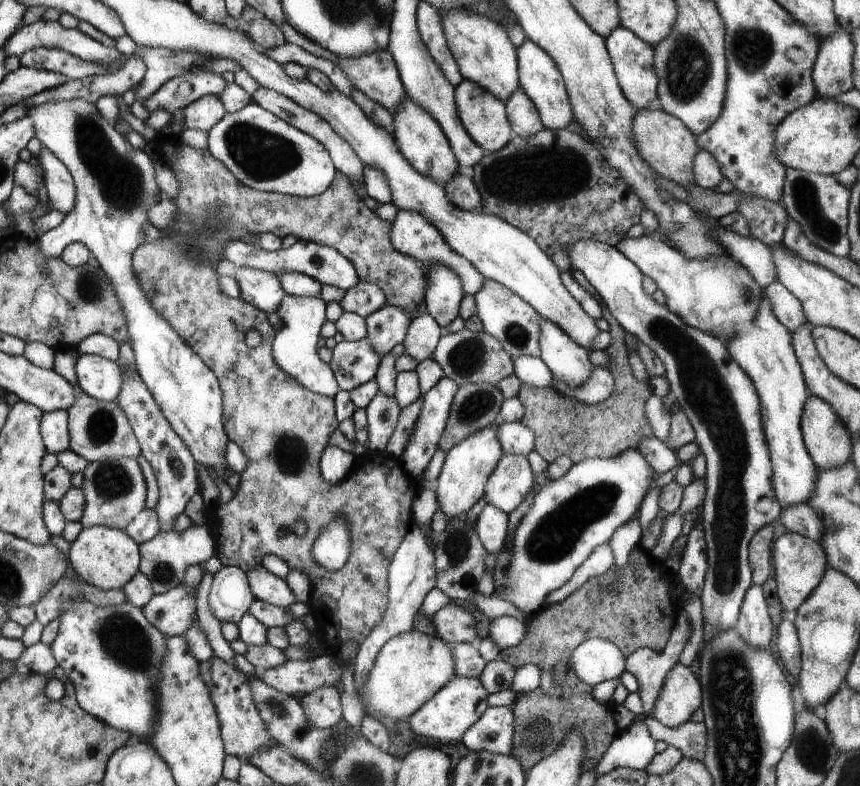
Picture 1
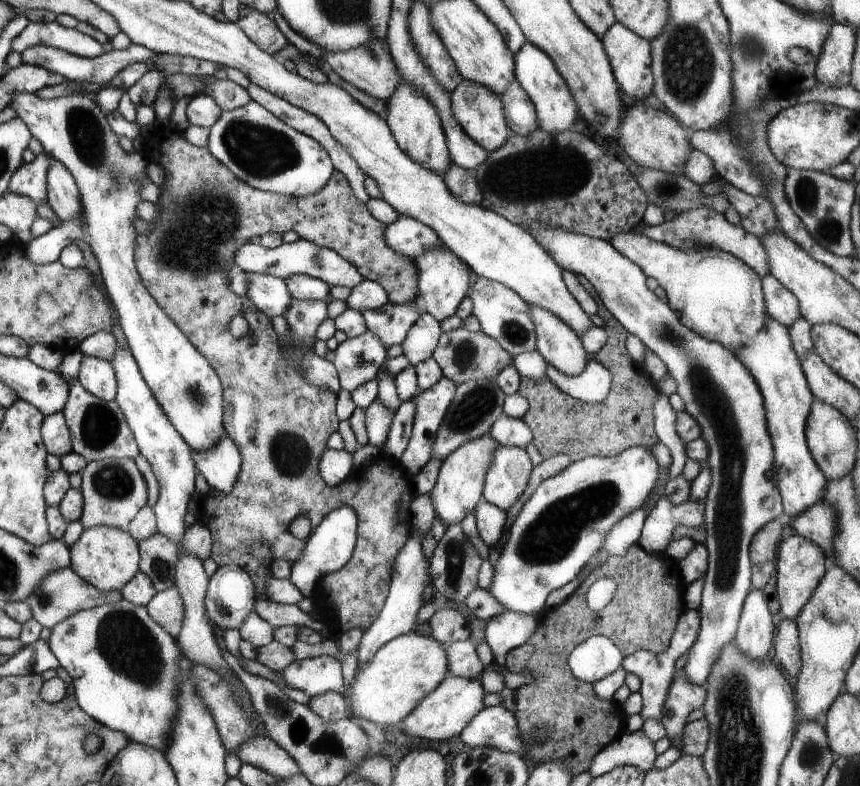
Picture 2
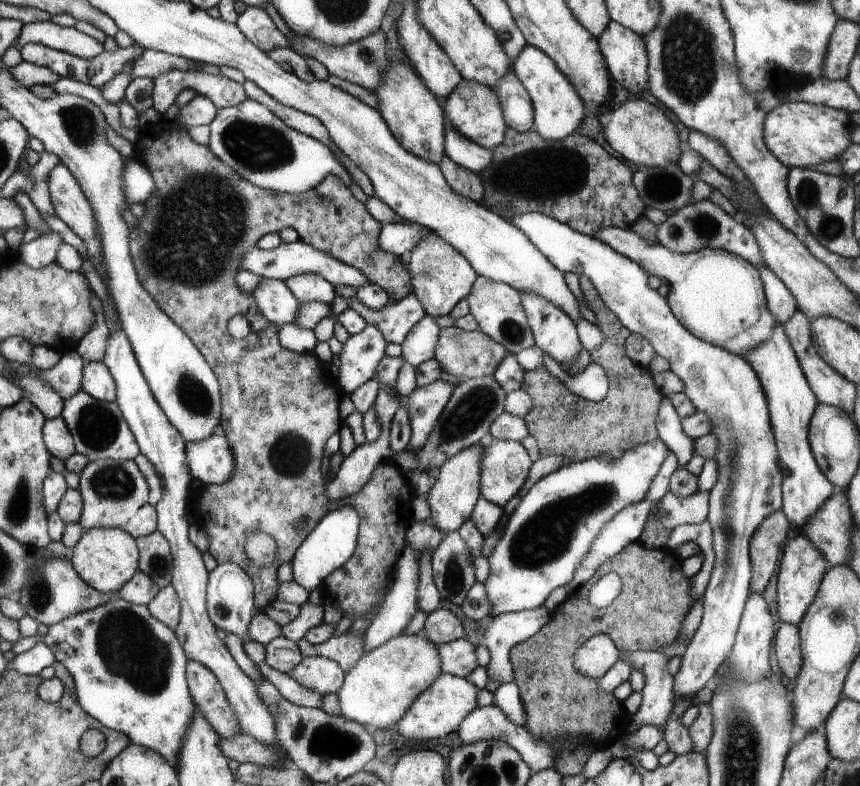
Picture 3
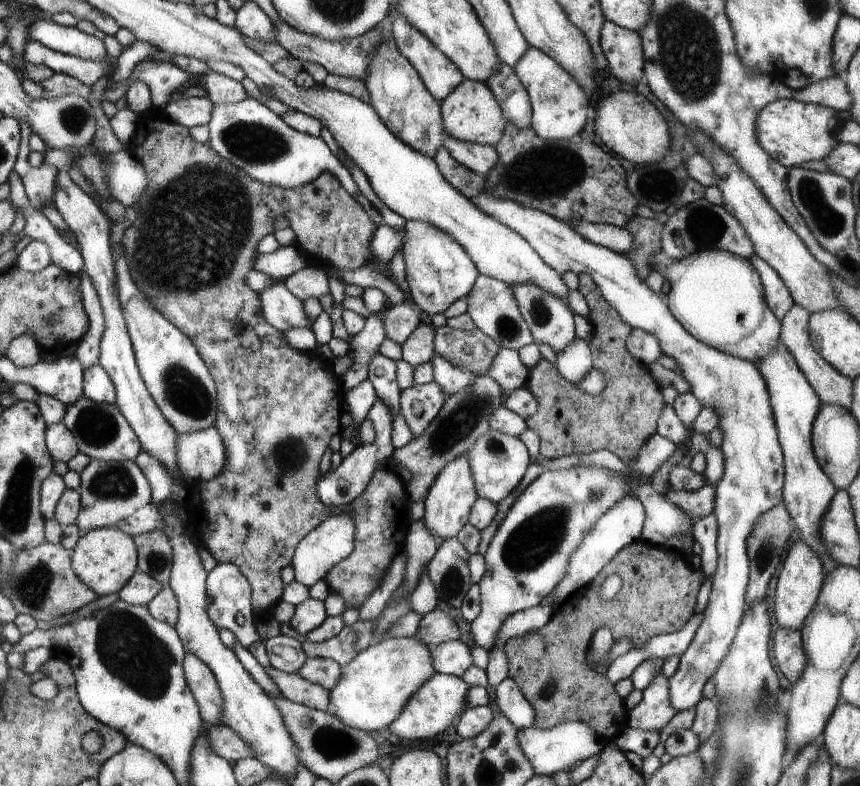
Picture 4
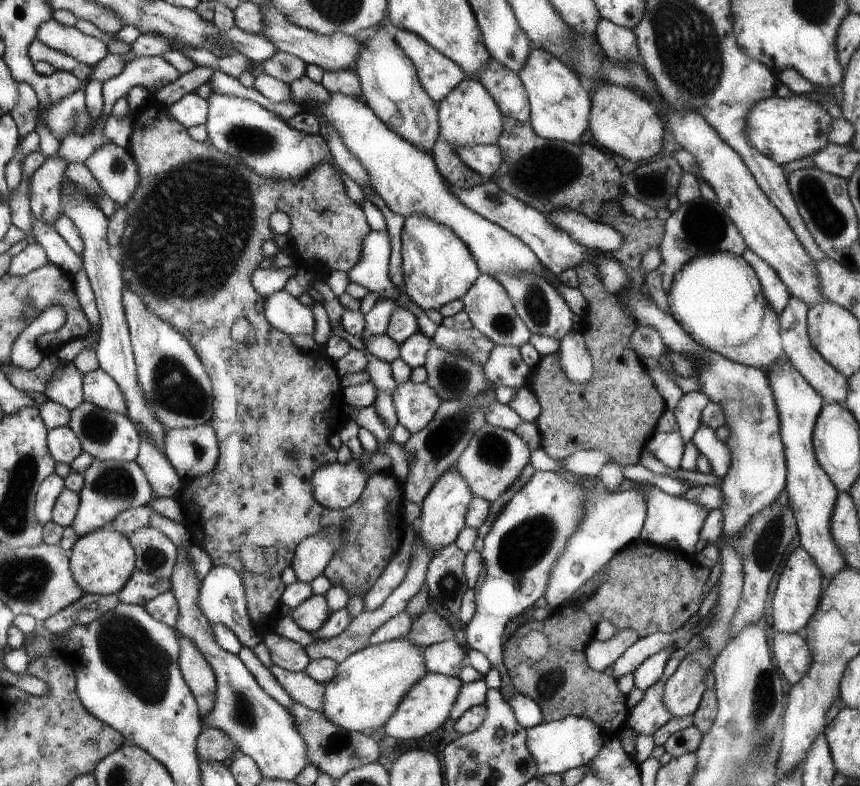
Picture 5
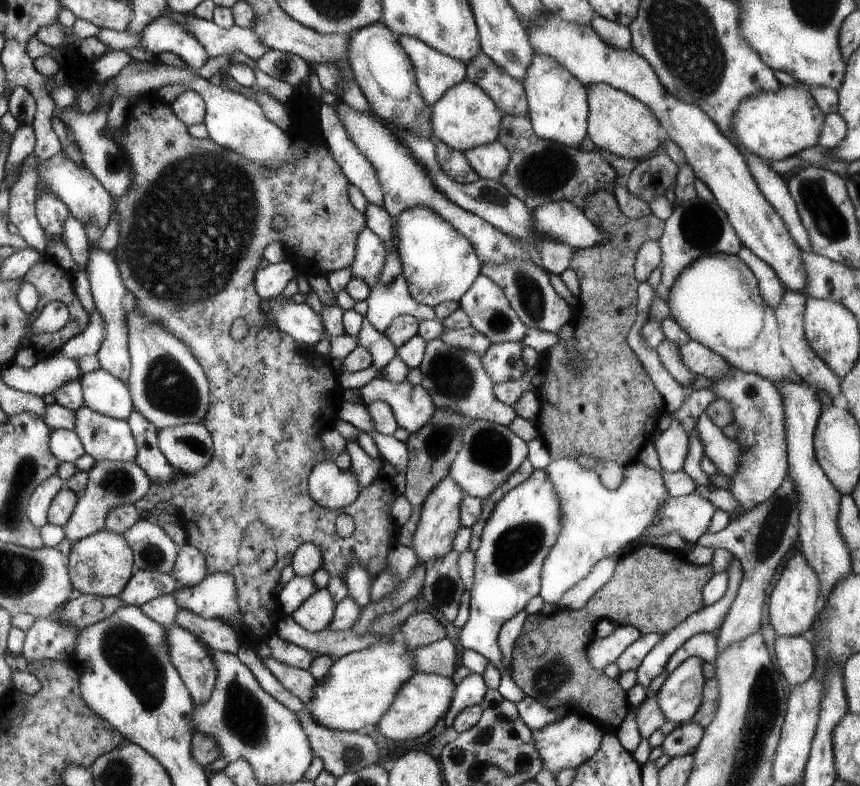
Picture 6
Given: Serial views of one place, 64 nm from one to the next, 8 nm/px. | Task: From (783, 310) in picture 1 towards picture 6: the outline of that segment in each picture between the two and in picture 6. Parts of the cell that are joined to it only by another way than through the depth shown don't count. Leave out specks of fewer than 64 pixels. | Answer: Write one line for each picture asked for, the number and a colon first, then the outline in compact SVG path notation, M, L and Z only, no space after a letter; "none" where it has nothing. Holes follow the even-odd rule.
2: M767 274L761 282L763 282L767 316L771 316L779 324L791 328L801 318L797 298L771 274Z
3: M759 268L759 276L763 282L763 292L765 292L765 304L769 314L775 318L777 324L785 326L787 320L797 312L797 302L793 294L787 290L787 286L767 268Z
4: M755 254L749 258L749 262L755 266L763 290L765 290L765 302L771 310L771 314L777 316L777 320L783 320L783 316L789 312L789 308L795 304L795 300L791 298L787 286L783 284L783 280L777 276L777 272L761 258L757 258Z
5: M745 250L745 252L743 252L743 258L745 258L745 262L755 270L755 274L757 274L757 278L759 278L759 282L761 282L763 296L765 296L767 304L771 306L771 310L777 312L777 314L781 314L783 308L787 306L789 298L791 298L787 286L781 282L781 278L775 274L775 270L773 270L765 260L761 260L755 252Z
6: M741 246L741 250L735 254L739 256L739 260L743 260L743 264L747 264L747 268L751 270L751 274L757 278L759 282L759 292L761 298L765 300L767 306L771 306L771 310L775 310L783 298L783 282L775 276L775 272L761 260L757 258L747 246Z

